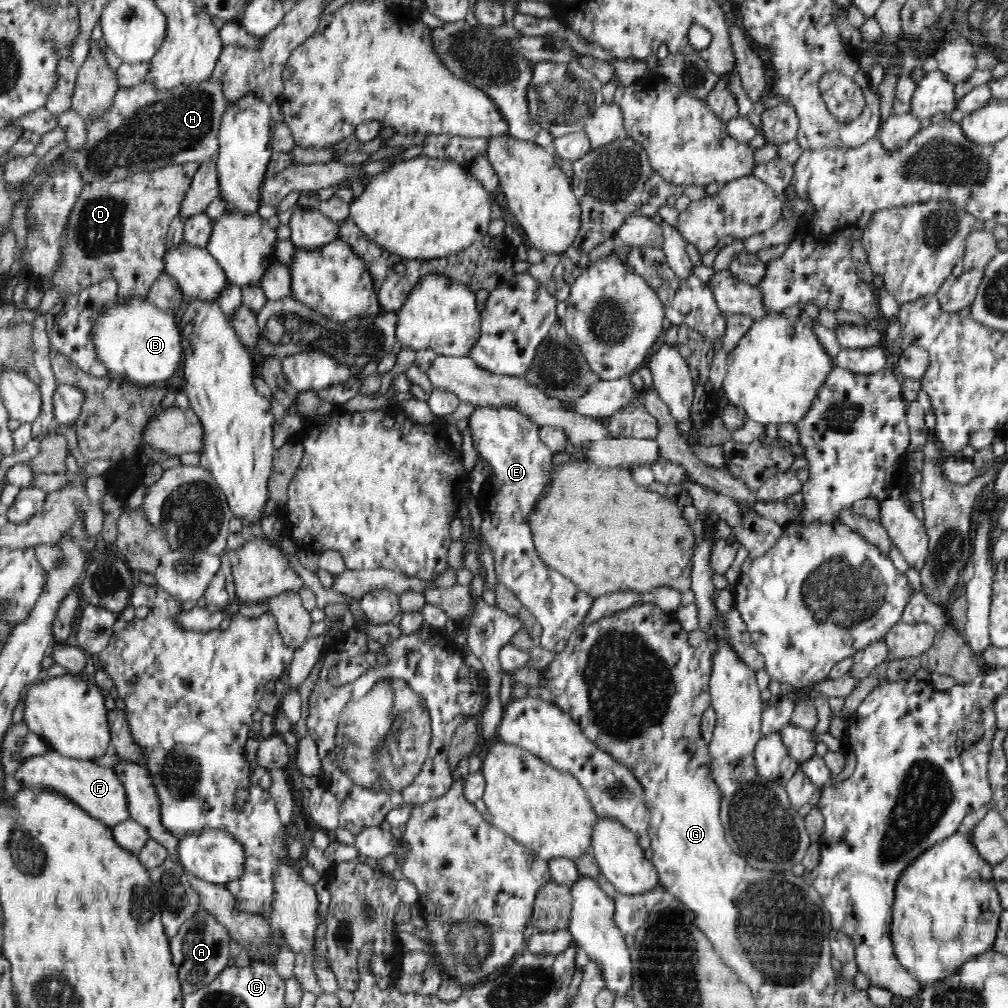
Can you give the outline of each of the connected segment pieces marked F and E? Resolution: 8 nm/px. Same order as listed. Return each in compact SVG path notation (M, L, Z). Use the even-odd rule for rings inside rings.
M55 751L30 758L24 766L20 766L15 778L22 785L49 786L67 794L93 818L114 827L131 819L128 806L128 791L114 768L106 768L93 761L81 761L66 758Z
M476 407L468 420L473 446L492 467L492 472L486 478L477 499L479 512L483 516L482 536L484 536L484 542L490 548L490 554L494 558L496 577L500 584L503 584L518 597L518 600L542 625L539 647L557 654L564 650L568 644L569 636L574 629L578 628L581 618L591 607L593 600L560 571L544 562L544 559L540 557L539 550L536 549L536 543L534 543L530 518L532 514L536 513L536 506L539 506L544 494L547 494L548 490L552 488L556 474L556 466L552 462L555 452L552 452L548 445L540 440L539 426L516 410L506 407Z

